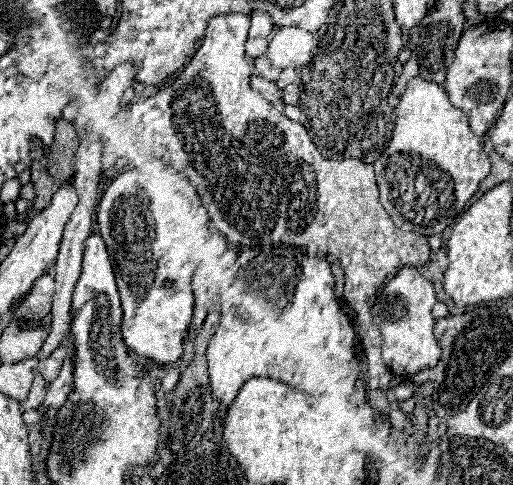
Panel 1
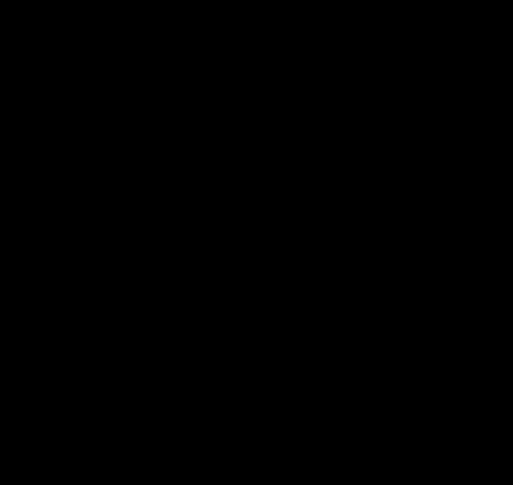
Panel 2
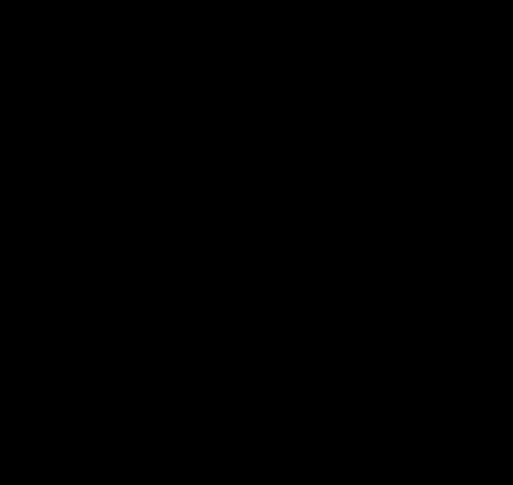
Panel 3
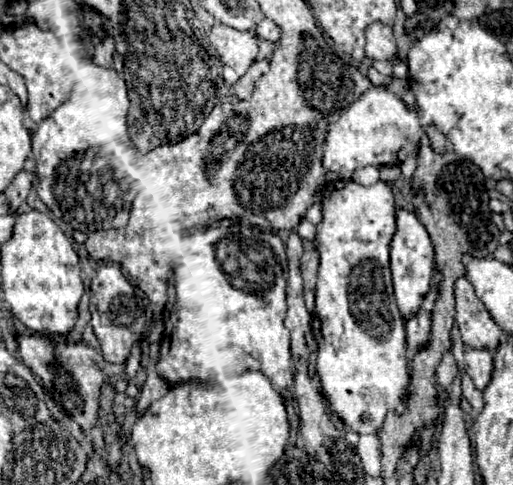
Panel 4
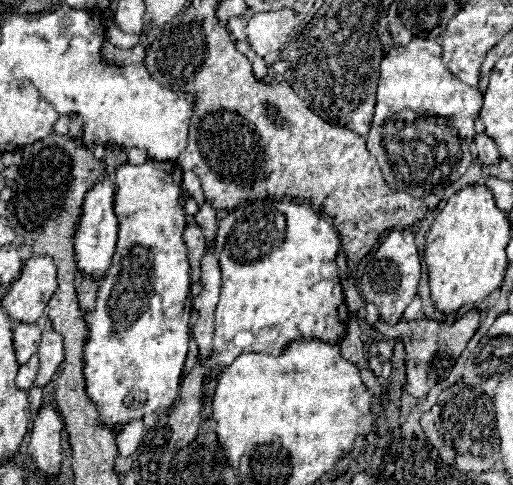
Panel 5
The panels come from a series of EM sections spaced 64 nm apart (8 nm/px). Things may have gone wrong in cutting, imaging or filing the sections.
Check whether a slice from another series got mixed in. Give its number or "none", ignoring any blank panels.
none

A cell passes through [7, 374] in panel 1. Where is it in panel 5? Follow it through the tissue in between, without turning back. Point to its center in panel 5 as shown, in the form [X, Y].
[25, 336]

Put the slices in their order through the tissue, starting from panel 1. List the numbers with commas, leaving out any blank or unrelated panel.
1, 4, 5

